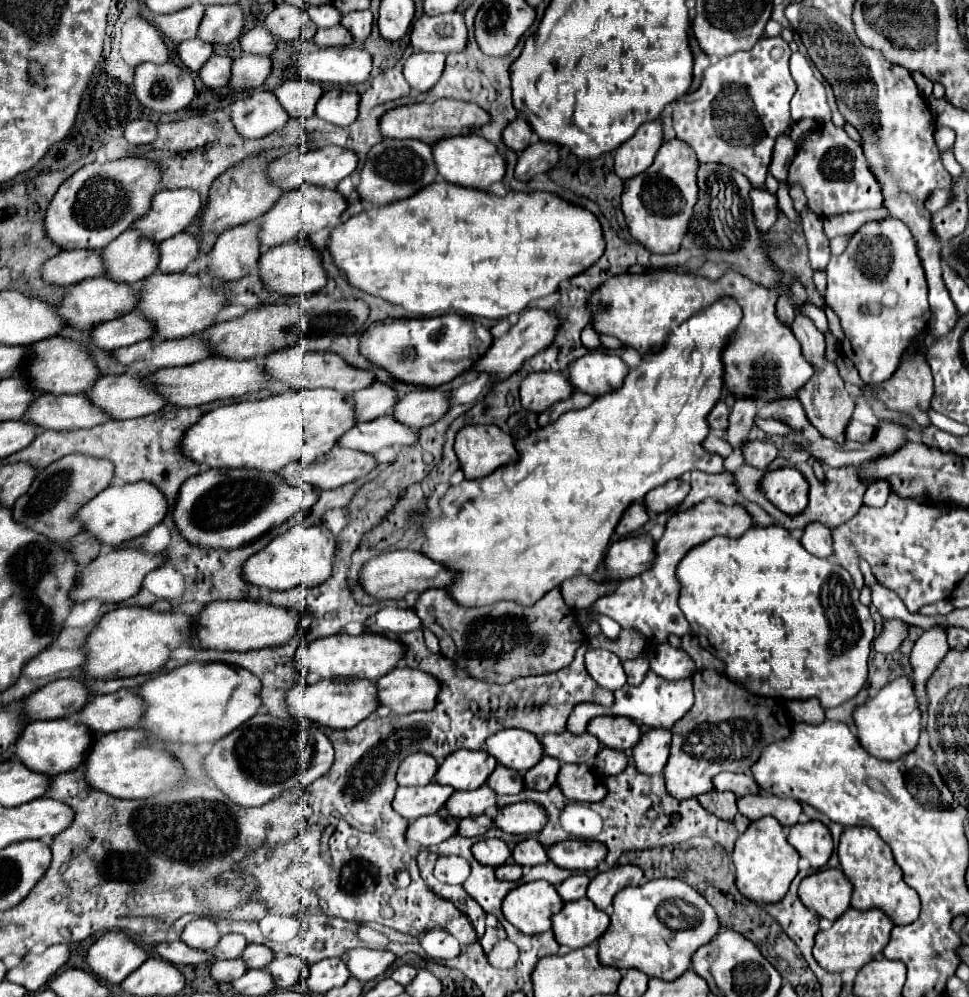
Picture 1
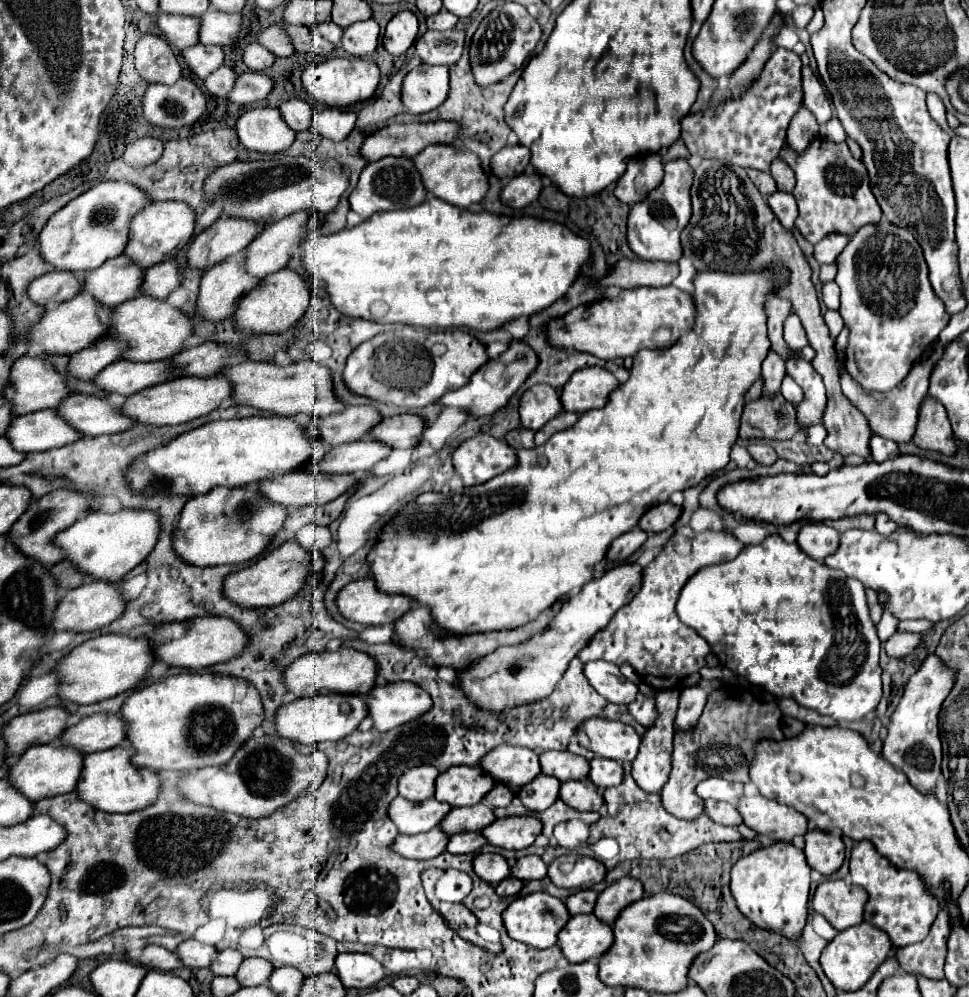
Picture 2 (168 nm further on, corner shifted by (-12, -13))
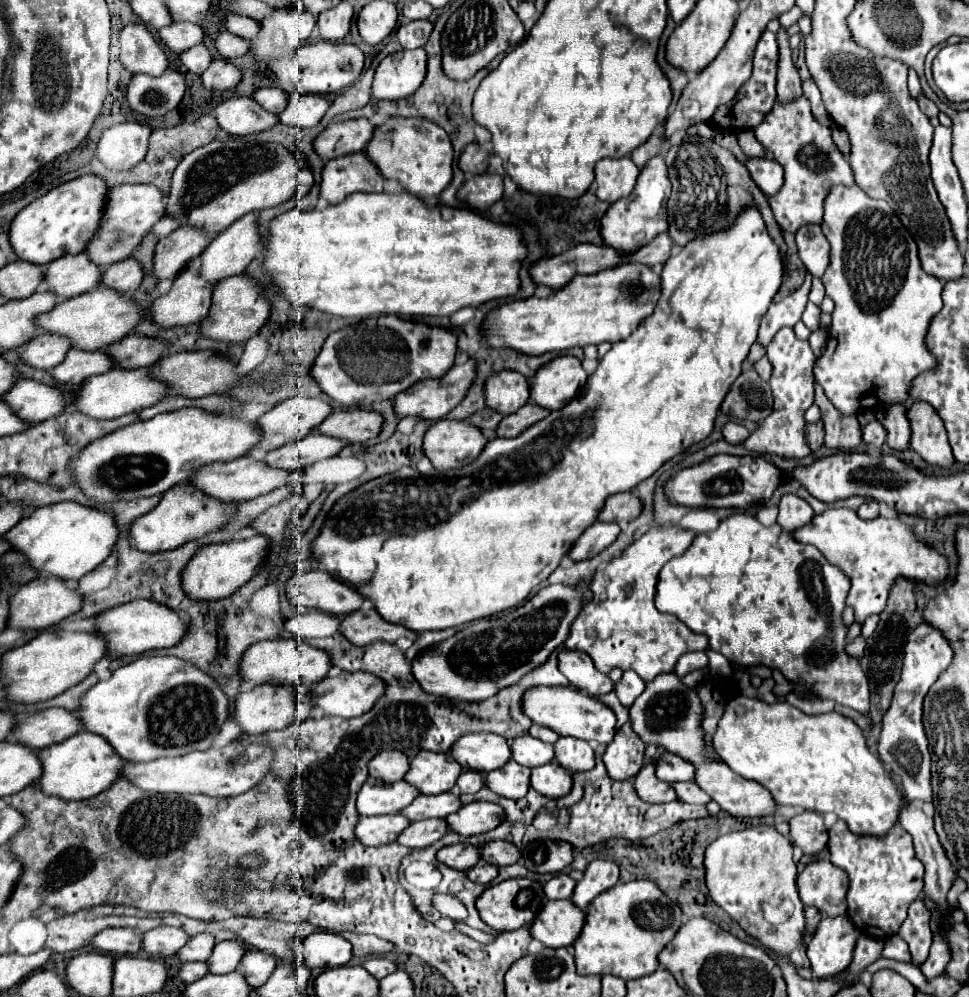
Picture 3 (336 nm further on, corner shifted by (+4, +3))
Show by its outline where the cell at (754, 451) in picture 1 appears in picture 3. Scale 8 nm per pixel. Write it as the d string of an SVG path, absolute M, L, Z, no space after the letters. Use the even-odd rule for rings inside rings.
M728 422L724 426L722 434L724 434L724 440L730 442L730 444L742 444L750 436L750 432L742 424L738 424L738 422Z

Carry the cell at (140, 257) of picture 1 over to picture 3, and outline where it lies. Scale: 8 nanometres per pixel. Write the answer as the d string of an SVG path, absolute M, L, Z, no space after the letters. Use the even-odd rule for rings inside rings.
M66 254L44 266L46 278L44 288L52 290L60 298L80 296L84 292L92 292L100 286L102 268L96 268L88 256L82 254Z

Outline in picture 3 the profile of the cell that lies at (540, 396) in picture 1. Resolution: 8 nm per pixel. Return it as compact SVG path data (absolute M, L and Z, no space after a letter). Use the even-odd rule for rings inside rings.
M502 370L486 382L486 404L508 416L522 408L530 400L530 382L524 374L514 370Z

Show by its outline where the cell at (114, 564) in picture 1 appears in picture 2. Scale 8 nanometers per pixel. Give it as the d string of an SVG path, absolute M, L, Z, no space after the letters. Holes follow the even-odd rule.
M88 582L88 584L82 584L74 590L68 590L56 610L54 610L54 618L52 618L52 630L74 630L74 632L92 632L92 630L98 630L102 626L108 626L110 622L114 622L120 612L124 612L124 606L126 602L120 598L120 592L118 592L118 586L116 584L110 584L110 582Z

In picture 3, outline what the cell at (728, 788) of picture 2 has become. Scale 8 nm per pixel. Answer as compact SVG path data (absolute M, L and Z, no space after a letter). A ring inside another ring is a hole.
M666 754L660 758L656 776L660 780L666 780L670 784L674 782L692 782L692 776L696 776L696 768L688 764L688 760L676 756L676 754Z

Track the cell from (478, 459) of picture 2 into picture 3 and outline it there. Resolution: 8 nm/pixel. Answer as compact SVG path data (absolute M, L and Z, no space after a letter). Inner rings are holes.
M436 420L424 436L424 454L436 470L460 468L480 456L488 438L472 424Z

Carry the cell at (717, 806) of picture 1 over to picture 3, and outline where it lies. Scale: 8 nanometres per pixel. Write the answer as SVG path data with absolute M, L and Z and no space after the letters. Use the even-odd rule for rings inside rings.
M676 782L676 784L672 784L672 786L674 786L674 790L676 790L676 794L678 794L678 798L680 798L682 802L706 806L706 804L712 800L696 782Z

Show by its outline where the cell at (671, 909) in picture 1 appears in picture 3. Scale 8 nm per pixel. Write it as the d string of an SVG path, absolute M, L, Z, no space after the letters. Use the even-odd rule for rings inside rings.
M652 880L616 884L604 896L596 896L586 910L586 924L574 942L574 958L580 976L612 974L624 980L648 976L658 970L658 952L682 926L682 910Z

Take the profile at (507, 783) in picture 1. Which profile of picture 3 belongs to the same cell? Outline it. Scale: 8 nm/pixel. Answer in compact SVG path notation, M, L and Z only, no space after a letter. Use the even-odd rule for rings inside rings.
M466 770L460 774L458 782L456 782L462 790L462 794L468 794L468 792L478 792L482 786L484 786L484 778L480 772L472 772L472 770Z

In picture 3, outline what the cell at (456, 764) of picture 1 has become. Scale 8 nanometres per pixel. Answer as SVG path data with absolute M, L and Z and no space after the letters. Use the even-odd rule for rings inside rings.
M422 750L414 756L414 760L410 760L410 770L404 780L416 786L422 794L442 794L456 784L460 774L462 766L450 752Z

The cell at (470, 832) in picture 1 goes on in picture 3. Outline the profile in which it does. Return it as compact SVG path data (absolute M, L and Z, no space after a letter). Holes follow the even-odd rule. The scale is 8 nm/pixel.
M420 820L412 822L400 836L398 844L404 844L408 848L426 848L434 842L438 842L448 832L446 820Z

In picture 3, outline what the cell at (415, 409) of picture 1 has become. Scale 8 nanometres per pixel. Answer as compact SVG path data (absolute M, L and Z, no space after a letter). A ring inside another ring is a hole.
M360 408L336 410L324 420L324 424L320 424L320 432L354 444L376 438L382 432L382 426L384 426L384 416L380 412L360 410Z

